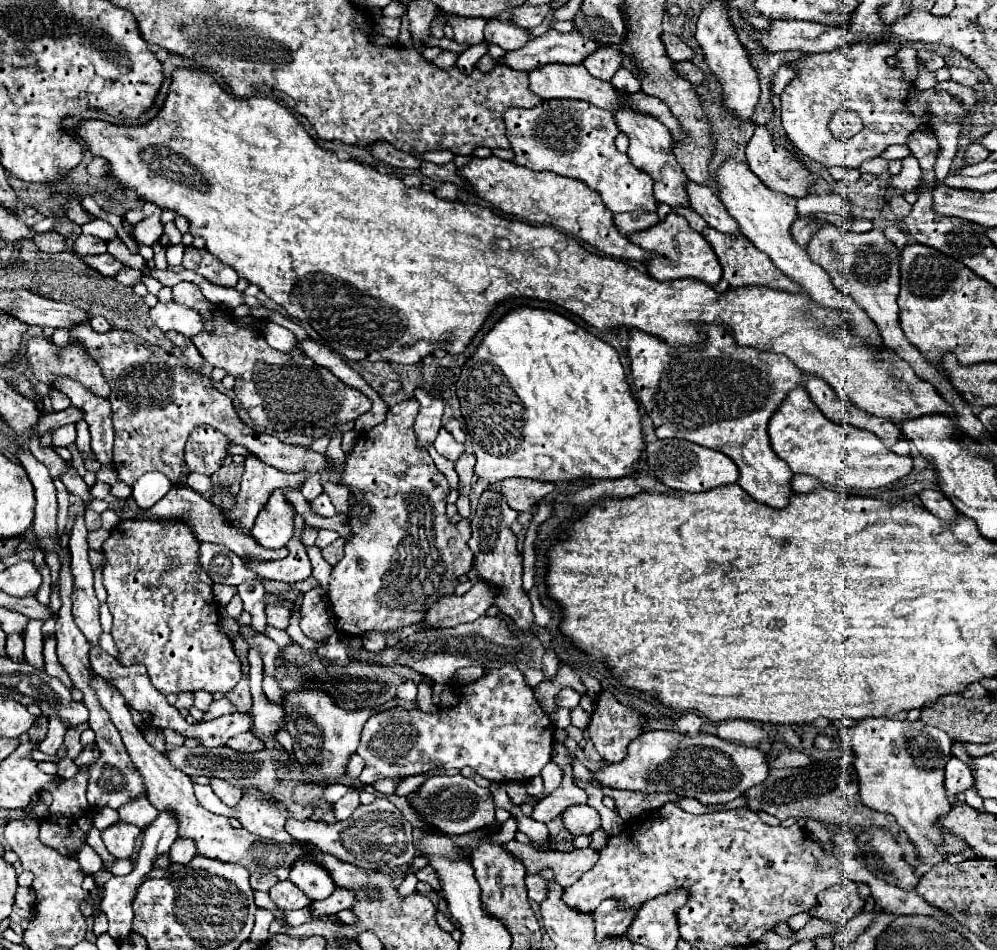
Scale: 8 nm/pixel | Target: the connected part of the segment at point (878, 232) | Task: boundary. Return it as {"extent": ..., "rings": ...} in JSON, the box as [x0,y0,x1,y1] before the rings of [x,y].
{"extent":[807,224,981,438],"rings":[[[825,224],[819,232],[813,234],[811,242],[807,244],[807,252],[811,262],[823,266],[823,270],[829,272],[833,286],[839,292],[845,292],[845,296],[853,298],[853,302],[857,302],[867,316],[875,322],[875,326],[879,328],[881,336],[883,336],[883,346],[891,352],[895,352],[897,356],[901,356],[905,362],[911,364],[911,368],[915,370],[915,374],[921,380],[931,382],[933,386],[937,386],[939,394],[951,404],[955,406],[957,400],[957,412],[959,412],[959,424],[963,428],[965,434],[977,438],[981,436],[981,422],[977,420],[977,416],[973,414],[971,406],[959,396],[959,392],[951,386],[951,382],[947,382],[941,372],[931,366],[923,354],[905,338],[901,326],[899,326],[899,306],[897,306],[897,294],[899,294],[899,248],[895,248],[893,242],[889,242],[883,234],[883,228],[873,228],[871,232],[865,234],[845,234],[839,232],[835,224]]]}

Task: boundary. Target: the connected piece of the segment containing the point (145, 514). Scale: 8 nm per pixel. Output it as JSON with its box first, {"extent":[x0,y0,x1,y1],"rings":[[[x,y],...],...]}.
{"extent":[121,486,289,562],"rings":[[[173,486],[169,490],[169,494],[159,500],[153,508],[149,510],[139,510],[135,500],[133,498],[127,498],[127,508],[121,516],[123,520],[131,520],[131,518],[149,518],[149,520],[183,520],[193,532],[195,536],[201,540],[201,542],[209,542],[209,544],[219,544],[219,546],[225,546],[227,550],[231,550],[233,554],[237,554],[243,562],[263,562],[263,560],[281,560],[289,554],[289,550],[283,546],[279,550],[267,550],[263,546],[259,546],[249,534],[241,534],[241,530],[237,530],[235,526],[231,526],[229,522],[225,522],[223,514],[213,506],[213,502],[201,498],[197,492],[193,492],[191,488],[183,488],[183,486]]]}

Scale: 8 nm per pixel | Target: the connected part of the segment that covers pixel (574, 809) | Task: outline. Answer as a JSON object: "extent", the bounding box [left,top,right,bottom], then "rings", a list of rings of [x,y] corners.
{"extent":[563,804,601,834],"rings":[[[577,804],[567,808],[563,814],[563,826],[573,834],[591,834],[593,830],[601,828],[601,818],[597,810],[593,810],[589,804]]]}

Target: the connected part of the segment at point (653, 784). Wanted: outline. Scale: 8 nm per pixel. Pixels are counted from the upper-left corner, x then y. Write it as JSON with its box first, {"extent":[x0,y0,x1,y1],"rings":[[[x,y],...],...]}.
{"extent":[591,730,769,804],"rings":[[[649,730],[637,736],[629,746],[627,746],[627,756],[621,762],[607,764],[599,770],[591,770],[593,780],[601,786],[615,788],[615,790],[631,790],[631,792],[641,792],[641,794],[653,794],[653,792],[675,792],[683,798],[695,798],[701,804],[723,804],[735,800],[739,794],[749,790],[753,784],[761,784],[769,776],[769,764],[767,756],[751,746],[735,744],[721,740],[711,734],[699,734],[697,738],[689,738],[683,734],[675,732],[665,732],[665,730]]]}

